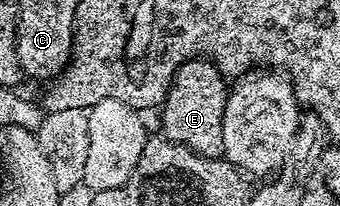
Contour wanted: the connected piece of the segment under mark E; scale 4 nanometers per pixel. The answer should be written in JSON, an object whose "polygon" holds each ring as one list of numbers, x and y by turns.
{"polygon":[[193,58,178,70,172,91,161,107,162,130,167,139,179,142,205,158,219,157,227,149,225,144,225,116,228,99,227,79,213,61]]}

